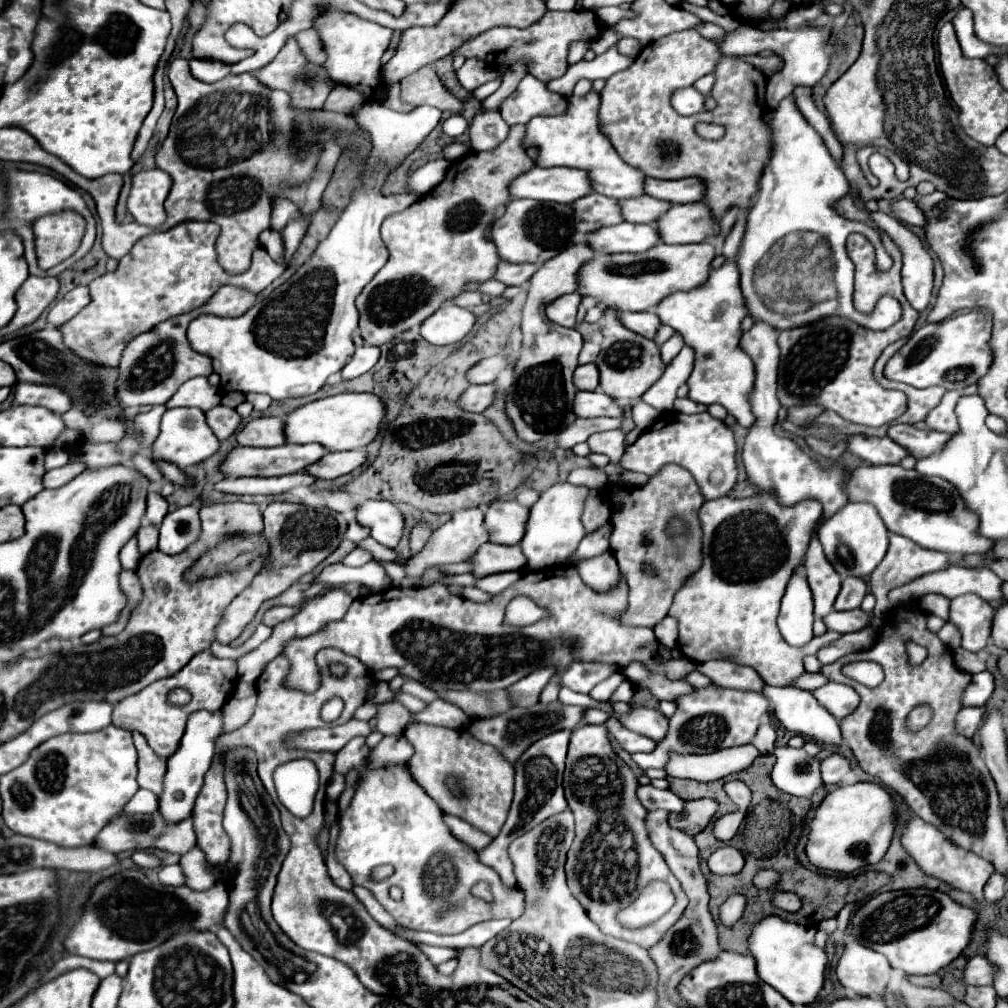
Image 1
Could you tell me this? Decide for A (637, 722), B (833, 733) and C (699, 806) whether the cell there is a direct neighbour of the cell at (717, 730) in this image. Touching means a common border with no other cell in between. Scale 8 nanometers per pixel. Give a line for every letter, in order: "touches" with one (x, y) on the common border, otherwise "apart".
A: touches (667, 732)
B: touches (767, 700)
C: apart

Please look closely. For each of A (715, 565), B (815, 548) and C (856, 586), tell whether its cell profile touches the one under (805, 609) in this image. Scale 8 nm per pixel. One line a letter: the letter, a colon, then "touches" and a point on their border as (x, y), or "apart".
A: touches (779, 611)
B: touches (809, 590)
C: apart

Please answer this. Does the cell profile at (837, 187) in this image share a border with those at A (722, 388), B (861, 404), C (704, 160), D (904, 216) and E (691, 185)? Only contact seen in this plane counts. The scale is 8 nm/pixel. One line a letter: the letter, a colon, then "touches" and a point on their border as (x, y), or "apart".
A: touches (738, 268)
B: touches (851, 320)
C: touches (770, 156)
D: apart
E: apart

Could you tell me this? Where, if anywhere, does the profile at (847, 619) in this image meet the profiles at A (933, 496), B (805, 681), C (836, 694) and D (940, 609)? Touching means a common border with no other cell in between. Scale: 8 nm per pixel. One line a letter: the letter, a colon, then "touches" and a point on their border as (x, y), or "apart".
A: apart
B: apart
C: apart
D: apart

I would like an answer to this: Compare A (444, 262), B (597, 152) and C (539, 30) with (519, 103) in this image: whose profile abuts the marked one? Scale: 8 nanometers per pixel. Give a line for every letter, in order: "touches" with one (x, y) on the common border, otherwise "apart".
A: touches (517, 123)
B: touches (549, 115)
C: touches (537, 78)

